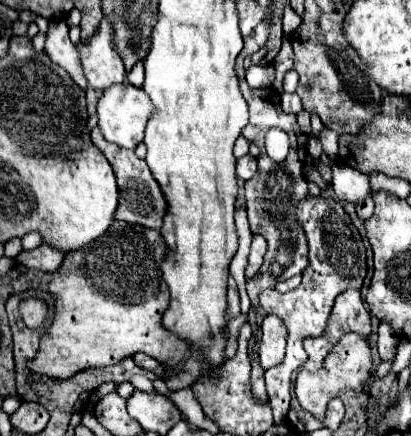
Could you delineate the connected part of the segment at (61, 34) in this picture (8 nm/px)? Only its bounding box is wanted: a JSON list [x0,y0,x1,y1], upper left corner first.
[44,20,84,82]

